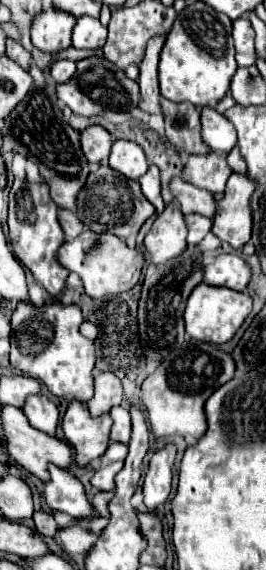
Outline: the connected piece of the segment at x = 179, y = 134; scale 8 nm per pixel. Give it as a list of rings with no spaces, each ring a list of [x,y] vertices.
[[[160,98],[166,120],[166,138],[180,154],[206,154],[200,138],[200,112],[194,104],[176,104]]]

